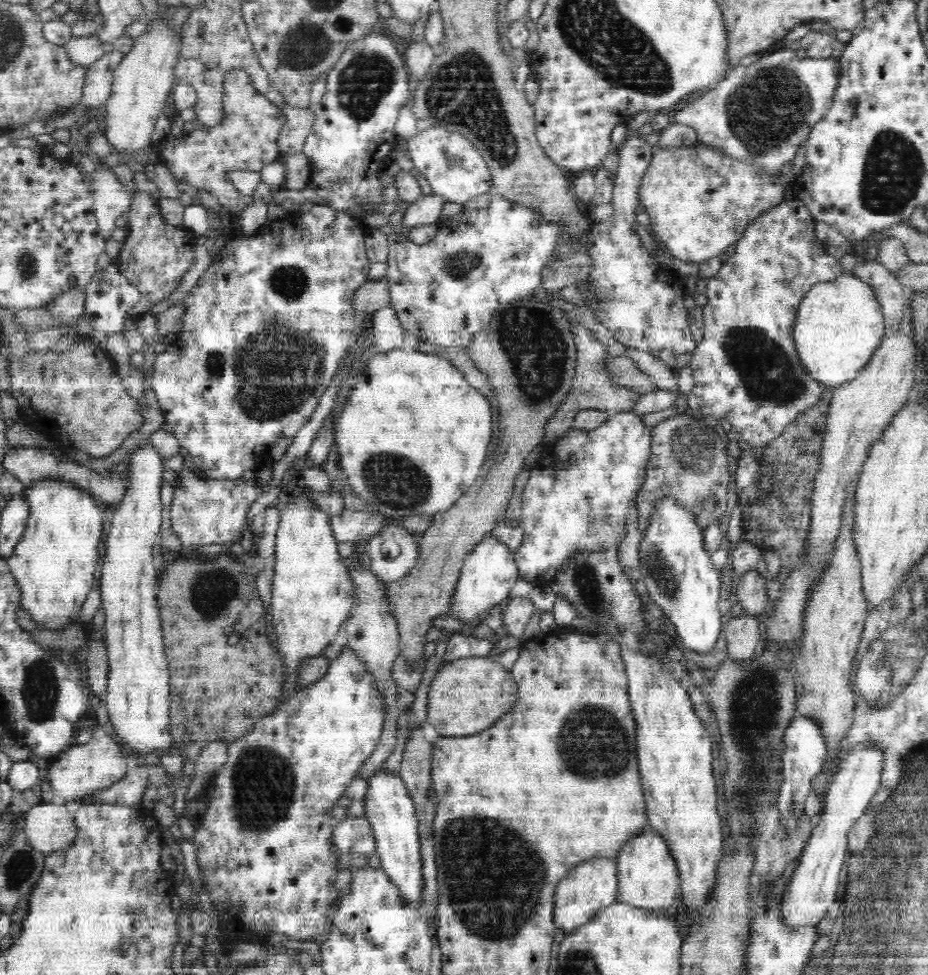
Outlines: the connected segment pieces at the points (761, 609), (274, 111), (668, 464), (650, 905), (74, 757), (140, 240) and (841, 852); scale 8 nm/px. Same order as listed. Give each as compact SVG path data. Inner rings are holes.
M757 570L736 577L733 600L740 602L745 609L744 613L760 617L766 612L770 602L766 580L767 578L760 576Z
M239 69L226 72L222 96L222 110L224 110L224 90L228 90L228 116L224 118L222 126L204 126L199 120L194 120L194 130L184 142L164 142L156 145L160 158L164 158L166 167L177 181L184 181L189 185L204 188L212 193L223 209L230 213L233 219L239 216L248 206L252 206L252 198L238 193L236 187L227 179L227 172L231 170L259 171L265 164L273 162L280 156L279 134L285 126L286 114L273 105L264 95L260 95L252 87L247 73ZM164 145L164 150L159 146Z
M669 406L664 410L648 412L641 416L641 418L644 418L644 426L652 428L652 446L646 471L646 481L644 481L643 488L640 489L639 497L636 498L639 532L643 536L643 532L650 525L651 514L655 513L655 506L658 505L659 498L672 497L676 504L682 505L686 511L696 516L696 524L700 525L700 528L706 529L712 523L719 523L722 532L726 533L731 513L738 504L738 490L735 481L738 462L733 460L729 454L727 447L730 440L728 435L716 418L694 413L689 406L683 413L676 414L677 409ZM708 496L713 498L715 505L709 509L704 509L702 506L704 506L704 500Z
M650 828L643 830L636 838L632 838L618 853L616 858L618 877L619 903L648 910L650 912L664 912L676 902L676 890L679 890L679 874L676 871L676 860L670 854L668 844L660 835Z
M108 736L92 738L79 746L71 745L68 750L61 752L59 758L51 765L47 779L49 785L69 806L75 802L86 802L88 798L103 793L108 786L122 781L133 766L128 762L128 755Z
M138 193L132 198L130 210L125 217L127 237L122 244L116 265L130 281L130 285L140 291L141 295L137 306L129 312L130 319L149 313L150 308L156 306L160 300L171 296L183 274L194 262L194 260L176 258L176 229L178 227L164 221L158 204L158 199L148 194Z
M856 745L843 758L840 770L824 793L822 816L818 816L818 826L813 827L811 838L805 843L802 858L794 876L790 880L790 888L784 888L782 900L778 904L781 920L790 929L810 928L827 916L830 904L836 901L840 870L843 870L847 850L847 835L854 823L866 815L868 804L878 789L881 788L881 771L884 767L884 753L874 745Z

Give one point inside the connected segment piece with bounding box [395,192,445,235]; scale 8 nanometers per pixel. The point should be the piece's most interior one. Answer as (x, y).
(426, 210)

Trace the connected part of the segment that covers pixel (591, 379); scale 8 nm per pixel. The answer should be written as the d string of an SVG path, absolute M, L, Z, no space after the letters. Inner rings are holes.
M576 323L572 325L572 336L575 338L577 349L577 364L575 376L572 380L572 388L566 397L566 400L557 408L556 414L545 429L543 444L547 445L569 434L572 428L572 422L578 412L584 409L606 410L610 413L622 413L629 411L635 402L642 396L632 389L626 389L612 381L612 375L608 373L605 366L601 366L601 359L610 359L607 352L607 346L599 342L588 328Z

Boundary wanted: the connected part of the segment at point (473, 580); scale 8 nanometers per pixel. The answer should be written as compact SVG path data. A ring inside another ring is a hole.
M487 535L464 559L461 575L458 576L458 582L456 582L456 590L452 594L450 615L454 614L458 620L464 620L464 622L474 622L474 620L484 618L489 613L491 606L500 604L500 602L506 602L511 598L509 594L518 578L519 567L515 561L515 552L506 547L502 541L498 541L494 537Z

